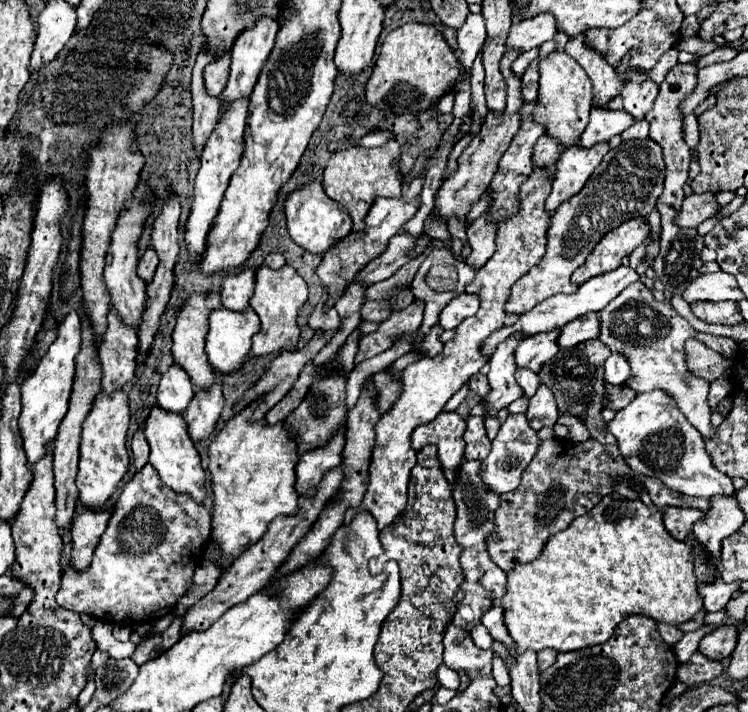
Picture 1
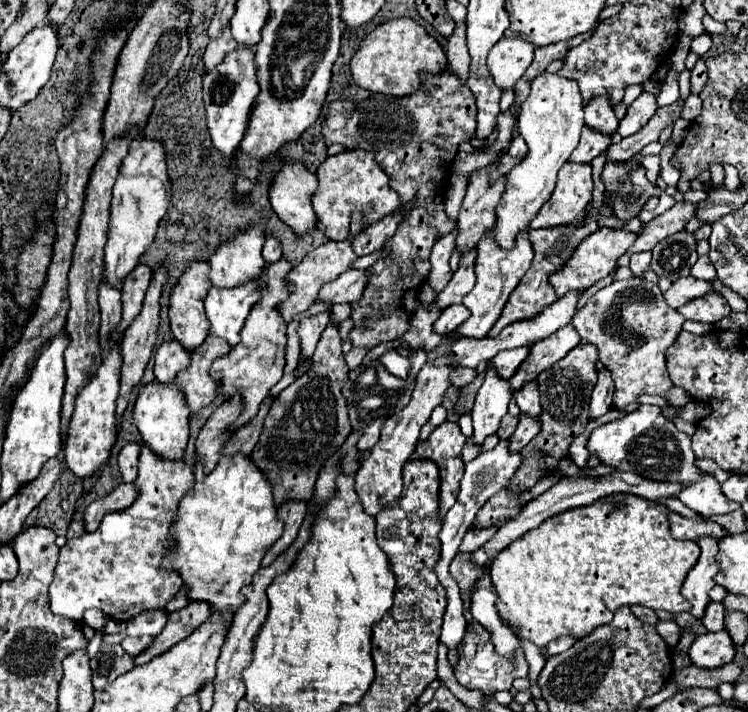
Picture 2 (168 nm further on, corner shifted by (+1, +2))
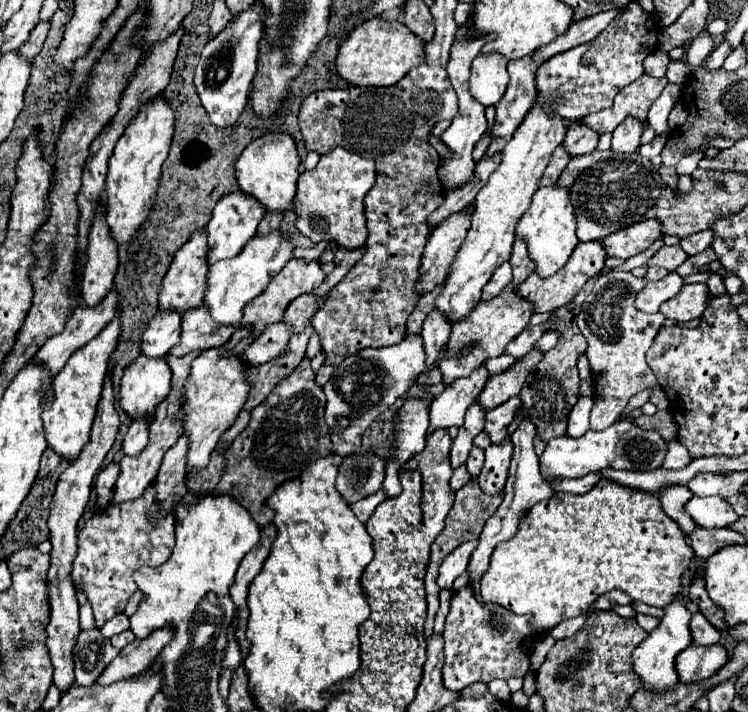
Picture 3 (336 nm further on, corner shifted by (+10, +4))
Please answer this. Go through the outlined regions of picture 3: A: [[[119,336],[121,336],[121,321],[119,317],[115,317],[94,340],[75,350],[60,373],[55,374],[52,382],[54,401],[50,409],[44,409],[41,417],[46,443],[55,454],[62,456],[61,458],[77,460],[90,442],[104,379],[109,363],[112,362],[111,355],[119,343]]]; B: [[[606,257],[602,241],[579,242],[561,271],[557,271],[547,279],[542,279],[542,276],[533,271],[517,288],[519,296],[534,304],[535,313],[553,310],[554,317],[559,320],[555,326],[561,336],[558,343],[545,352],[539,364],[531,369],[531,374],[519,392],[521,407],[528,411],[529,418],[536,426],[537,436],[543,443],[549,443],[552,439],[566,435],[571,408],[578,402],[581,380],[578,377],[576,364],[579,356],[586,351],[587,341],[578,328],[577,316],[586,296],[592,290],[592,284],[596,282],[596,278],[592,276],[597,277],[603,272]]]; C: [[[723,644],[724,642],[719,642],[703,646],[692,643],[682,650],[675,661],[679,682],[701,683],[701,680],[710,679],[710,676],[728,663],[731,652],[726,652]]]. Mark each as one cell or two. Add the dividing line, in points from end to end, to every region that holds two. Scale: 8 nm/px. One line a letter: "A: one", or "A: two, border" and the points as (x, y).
A: one
B: two, border (591, 278), (569, 302), (561, 305), (555, 311)
C: one

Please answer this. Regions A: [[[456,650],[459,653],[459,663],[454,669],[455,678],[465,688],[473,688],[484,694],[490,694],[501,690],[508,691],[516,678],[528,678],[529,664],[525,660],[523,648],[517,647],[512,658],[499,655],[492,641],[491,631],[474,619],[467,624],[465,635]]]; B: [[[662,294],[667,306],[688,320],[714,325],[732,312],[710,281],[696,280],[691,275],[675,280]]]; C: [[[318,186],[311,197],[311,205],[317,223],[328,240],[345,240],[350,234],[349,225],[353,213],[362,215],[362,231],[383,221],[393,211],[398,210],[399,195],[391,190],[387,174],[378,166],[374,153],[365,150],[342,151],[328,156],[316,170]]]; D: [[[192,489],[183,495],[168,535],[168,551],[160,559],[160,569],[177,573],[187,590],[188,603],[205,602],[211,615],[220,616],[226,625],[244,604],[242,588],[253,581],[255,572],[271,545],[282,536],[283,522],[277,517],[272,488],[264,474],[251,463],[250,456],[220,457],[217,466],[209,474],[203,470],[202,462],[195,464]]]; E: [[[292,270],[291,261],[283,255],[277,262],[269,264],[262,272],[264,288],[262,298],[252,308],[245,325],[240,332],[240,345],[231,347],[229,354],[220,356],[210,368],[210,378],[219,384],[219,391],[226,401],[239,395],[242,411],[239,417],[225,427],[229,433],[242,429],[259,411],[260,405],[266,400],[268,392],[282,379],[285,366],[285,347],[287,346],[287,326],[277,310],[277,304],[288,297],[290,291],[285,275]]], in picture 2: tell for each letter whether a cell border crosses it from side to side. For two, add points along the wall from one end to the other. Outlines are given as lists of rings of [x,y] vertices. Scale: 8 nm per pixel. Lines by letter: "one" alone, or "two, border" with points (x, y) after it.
A: one
B: two, border (713, 291), (691, 298), (677, 309)
C: one
D: one
E: one

